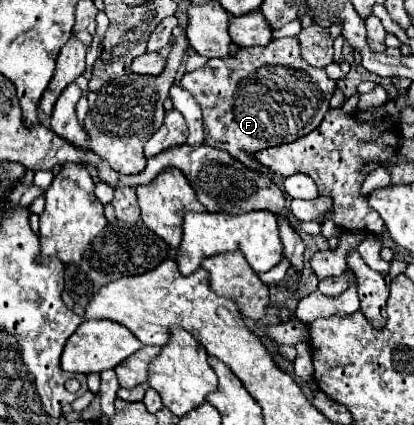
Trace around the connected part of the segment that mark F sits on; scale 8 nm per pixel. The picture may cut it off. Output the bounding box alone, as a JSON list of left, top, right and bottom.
[180,37,336,169]

